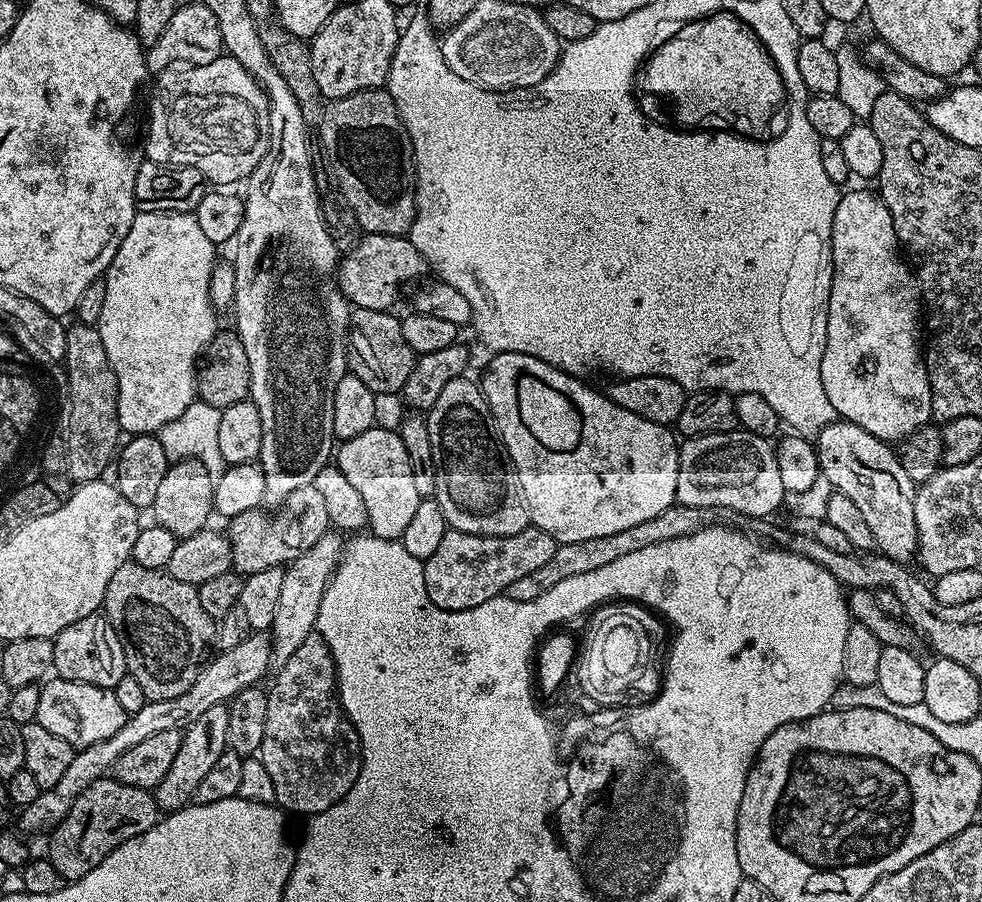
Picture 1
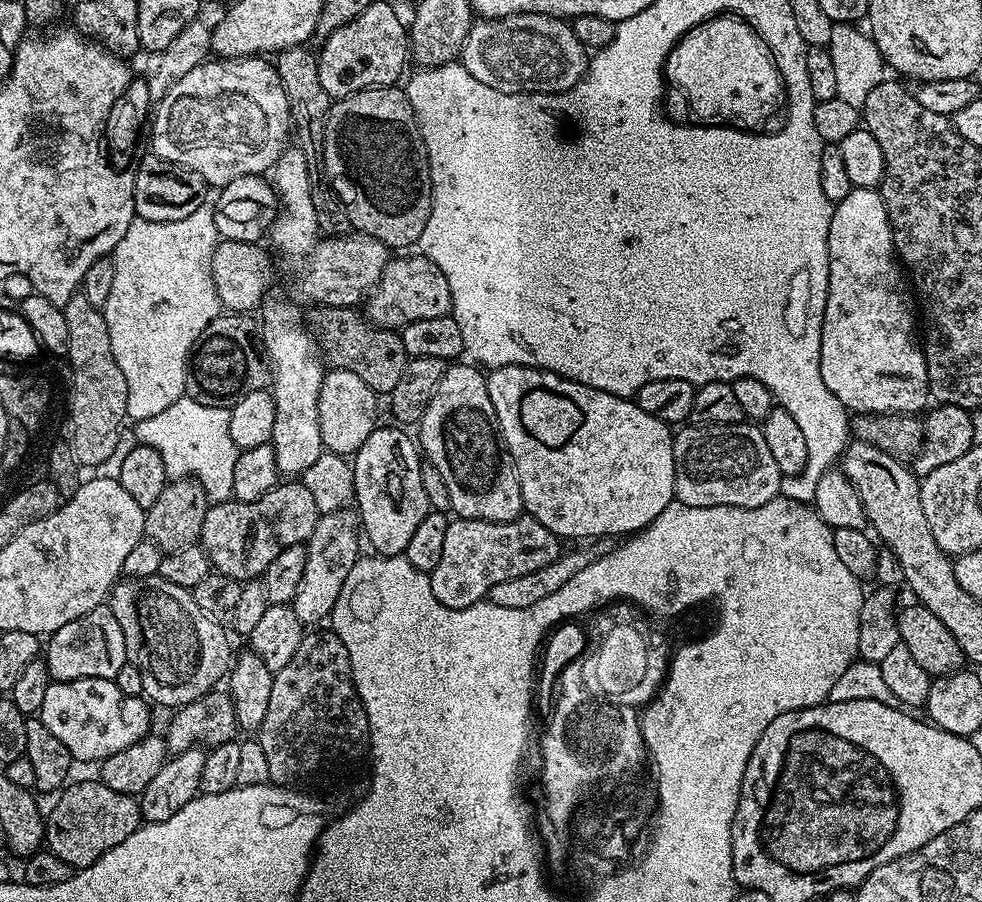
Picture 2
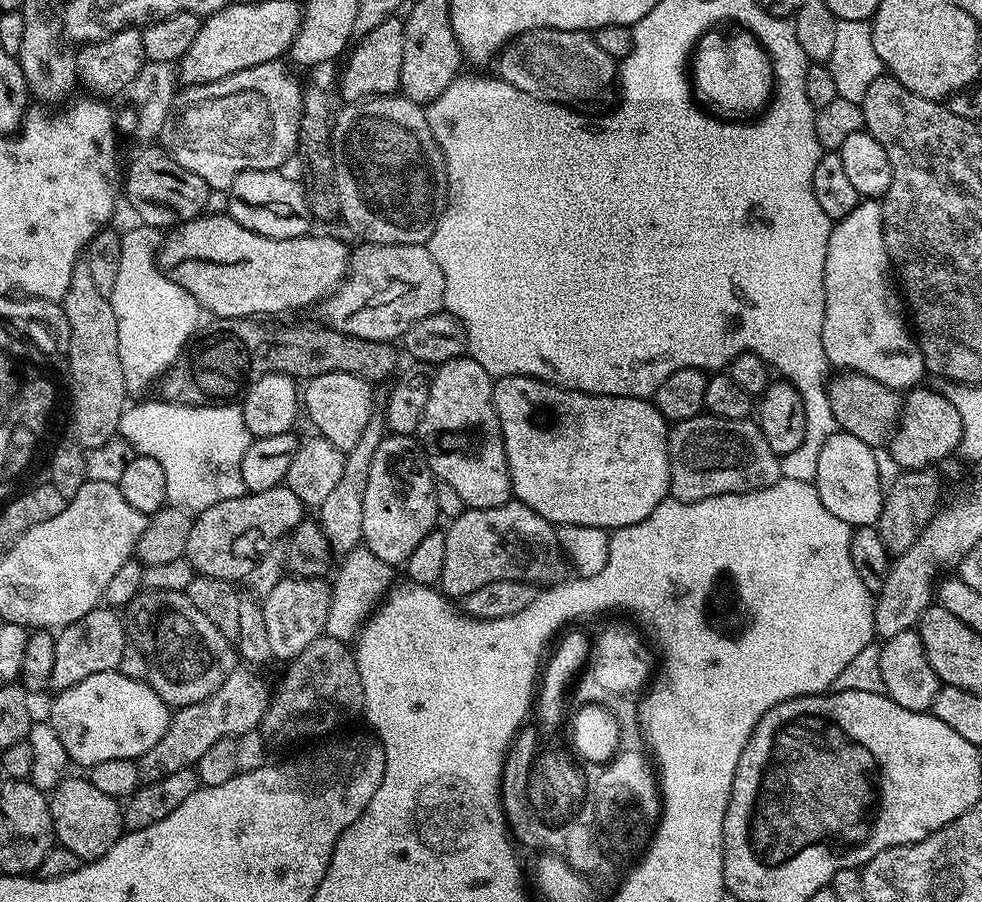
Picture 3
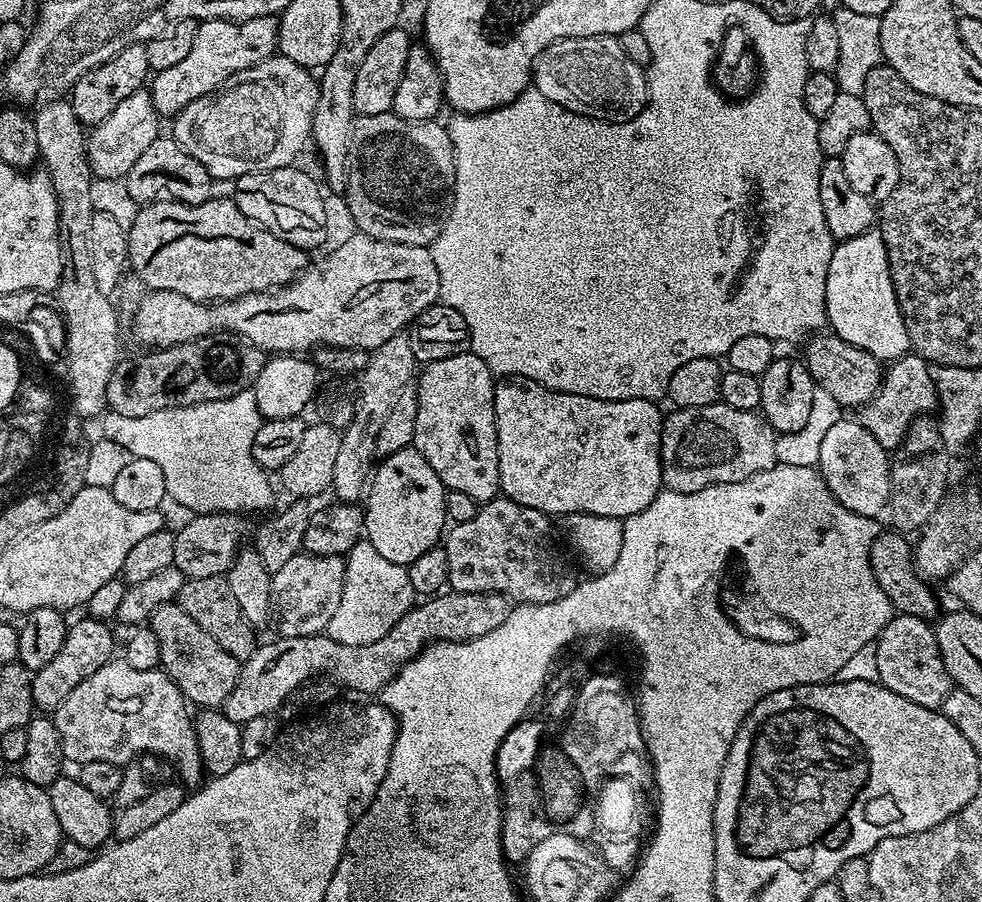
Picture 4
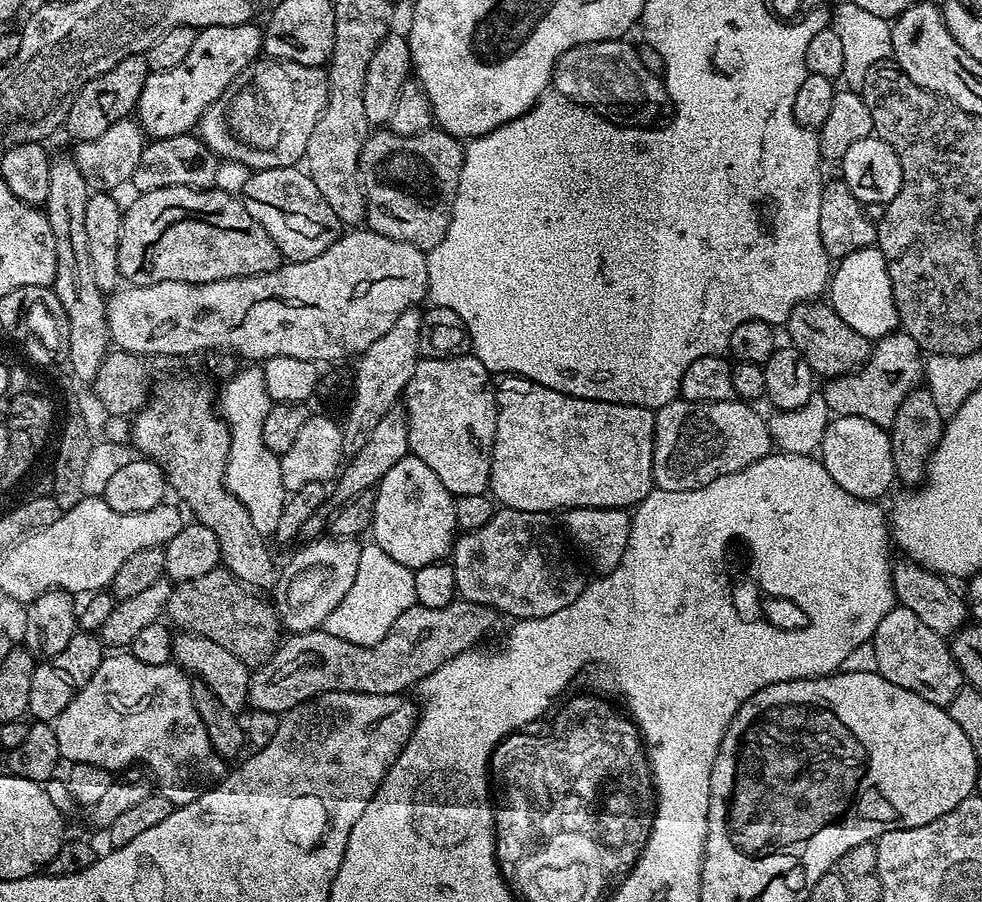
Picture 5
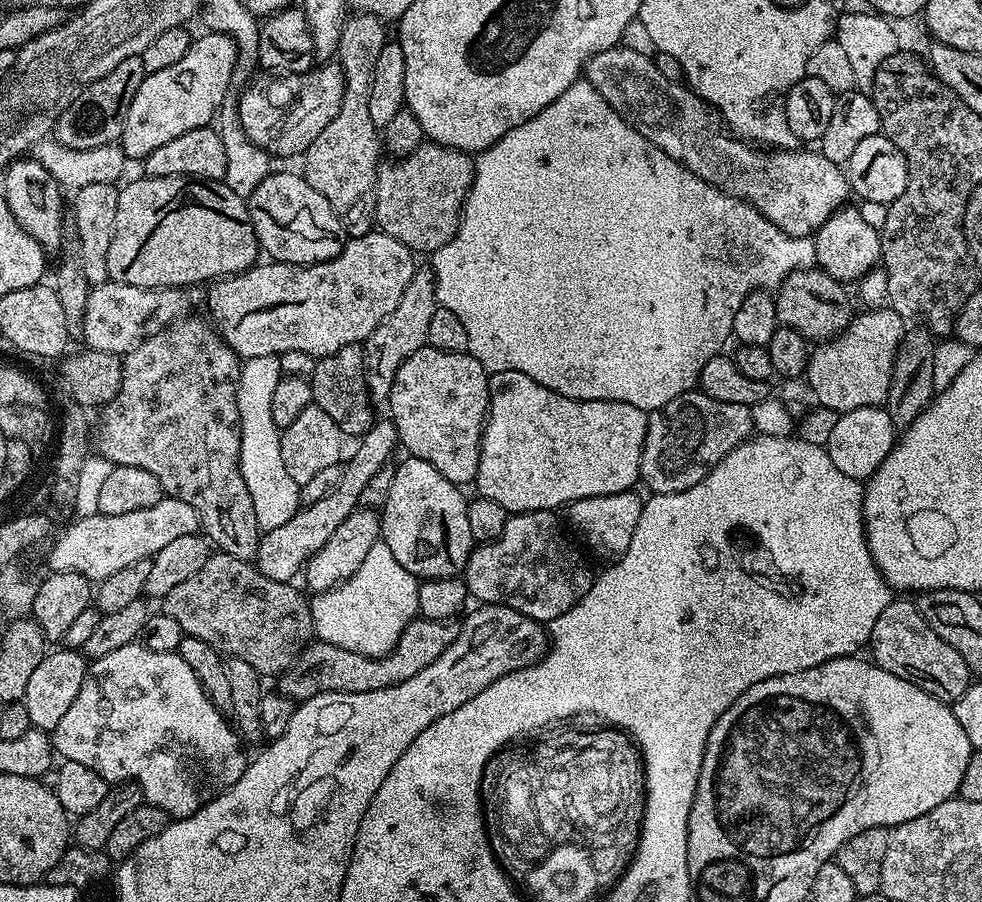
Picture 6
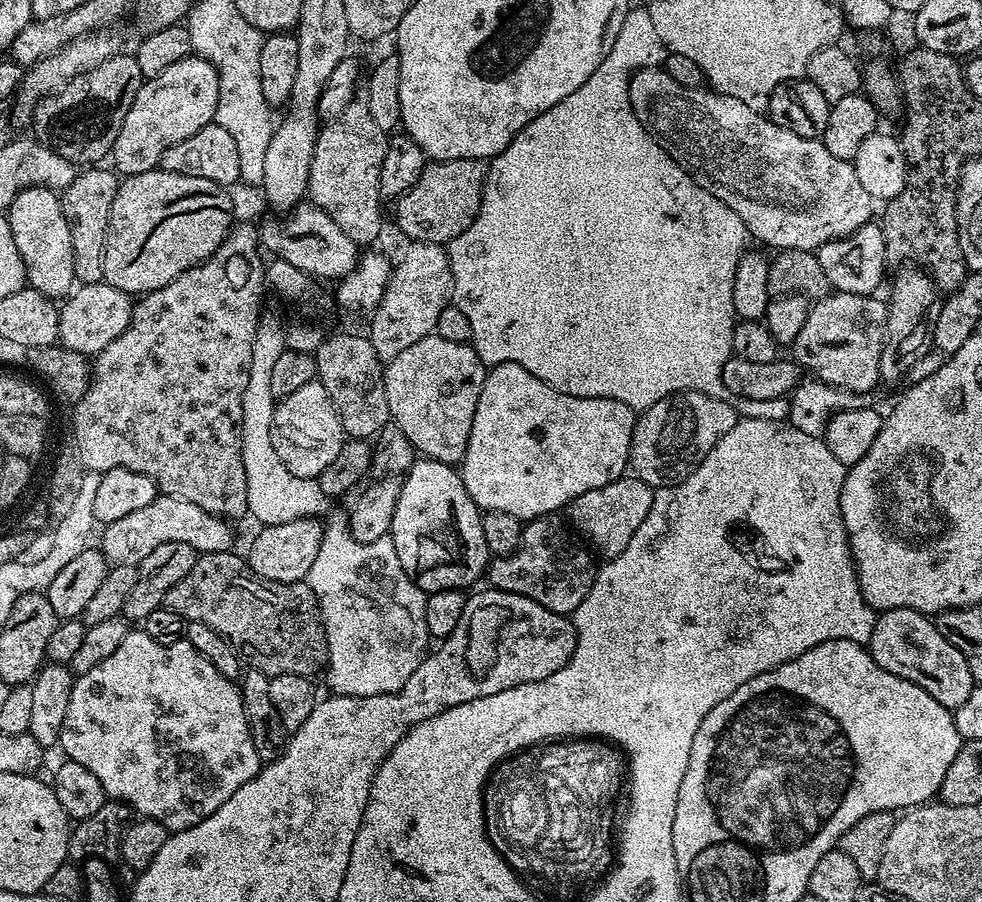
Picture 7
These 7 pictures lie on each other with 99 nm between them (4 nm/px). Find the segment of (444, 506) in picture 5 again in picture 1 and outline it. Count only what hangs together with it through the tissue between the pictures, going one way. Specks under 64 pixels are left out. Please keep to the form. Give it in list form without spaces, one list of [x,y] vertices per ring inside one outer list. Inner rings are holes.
[[[373,426],[349,440],[343,441],[335,449],[334,464],[346,474],[346,479],[352,483],[362,502],[366,502],[366,514],[368,515],[368,528],[371,535],[383,540],[400,540],[403,537],[406,525],[411,521],[414,510],[418,510],[422,497],[414,487],[414,474],[410,466],[410,454],[406,454],[406,446],[402,446],[402,438],[399,431]]]

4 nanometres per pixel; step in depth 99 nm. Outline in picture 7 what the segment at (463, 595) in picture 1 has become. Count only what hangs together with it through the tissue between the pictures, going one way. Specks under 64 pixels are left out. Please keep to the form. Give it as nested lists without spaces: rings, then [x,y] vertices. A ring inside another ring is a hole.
[[[553,514],[527,521],[520,533],[516,551],[509,556],[495,557],[489,563],[486,580],[493,588],[510,594],[522,594],[522,598],[530,598],[538,602],[538,606],[546,606],[546,610],[568,616],[576,611],[582,598],[590,594],[597,565],[592,564],[593,553],[583,543],[576,544],[577,537],[571,531],[564,532],[560,518]]]

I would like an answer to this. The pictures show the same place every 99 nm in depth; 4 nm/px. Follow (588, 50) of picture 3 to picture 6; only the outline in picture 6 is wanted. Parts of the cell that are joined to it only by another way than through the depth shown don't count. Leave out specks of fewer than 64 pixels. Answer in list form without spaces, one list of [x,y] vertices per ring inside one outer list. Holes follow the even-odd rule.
[[[617,46],[610,50],[602,50],[602,54],[594,54],[588,59],[586,65],[588,83],[594,86],[594,90],[598,90],[598,94],[602,94],[604,101],[627,124],[634,130],[638,130],[638,134],[654,142],[654,146],[670,154],[670,158],[674,158],[679,164],[689,168],[695,176],[702,178],[707,184],[721,188],[723,192],[731,192],[733,196],[739,196],[741,200],[748,201],[787,236],[811,237],[837,210],[849,203],[848,178],[841,165],[830,162],[830,158],[823,156],[819,150],[812,150],[812,152],[772,150],[769,151],[769,156],[764,153],[767,152],[764,150],[747,152],[743,148],[745,145],[735,135],[725,131],[717,113],[691,88],[670,78],[662,78],[655,59],[651,55],[643,56],[636,48],[624,47]],[[736,172],[741,176],[741,180],[736,180]]]

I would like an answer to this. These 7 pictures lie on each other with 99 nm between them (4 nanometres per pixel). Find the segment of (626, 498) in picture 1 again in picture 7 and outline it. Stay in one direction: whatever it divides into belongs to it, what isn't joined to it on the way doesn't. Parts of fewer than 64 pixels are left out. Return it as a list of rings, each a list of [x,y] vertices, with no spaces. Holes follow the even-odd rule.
[[[514,362],[493,364],[487,369],[482,394],[478,394],[478,410],[474,410],[474,426],[470,430],[470,442],[466,446],[466,454],[458,468],[464,488],[470,494],[472,501],[476,503],[476,507],[484,512],[510,514],[522,522],[537,520],[539,516],[551,516],[559,513],[561,510],[567,509],[568,503],[574,498],[578,498],[578,494],[586,494],[586,490],[598,490],[598,486],[606,486],[625,475],[626,469],[629,467],[628,451],[637,415],[636,410],[614,398],[578,398],[570,394],[562,394],[558,390],[554,390],[554,386],[546,386],[546,382],[542,382],[542,378],[534,378],[534,374],[530,374],[530,370],[526,370],[520,364]]]

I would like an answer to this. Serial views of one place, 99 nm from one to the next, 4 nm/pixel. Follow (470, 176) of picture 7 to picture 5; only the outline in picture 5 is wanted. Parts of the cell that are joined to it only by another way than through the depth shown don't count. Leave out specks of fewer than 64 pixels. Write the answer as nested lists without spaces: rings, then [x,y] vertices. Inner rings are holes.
[[[439,127],[427,128],[412,136],[399,136],[387,130],[373,131],[364,139],[360,151],[360,178],[364,185],[364,201],[368,207],[366,224],[371,231],[398,242],[410,242],[410,246],[421,248],[425,254],[446,238],[446,230],[452,217],[452,203],[458,190],[458,182],[464,165],[465,145],[440,131]]]

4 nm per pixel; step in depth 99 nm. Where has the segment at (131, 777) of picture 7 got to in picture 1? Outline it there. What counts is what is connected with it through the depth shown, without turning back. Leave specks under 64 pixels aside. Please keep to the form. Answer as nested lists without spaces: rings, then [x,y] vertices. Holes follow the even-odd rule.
[[[52,678],[40,688],[35,723],[46,726],[50,734],[63,738],[65,742],[70,742],[72,748],[79,750],[94,742],[102,742],[105,738],[111,738],[115,732],[122,730],[129,715],[129,712],[122,710],[122,705],[118,702],[113,689]]]

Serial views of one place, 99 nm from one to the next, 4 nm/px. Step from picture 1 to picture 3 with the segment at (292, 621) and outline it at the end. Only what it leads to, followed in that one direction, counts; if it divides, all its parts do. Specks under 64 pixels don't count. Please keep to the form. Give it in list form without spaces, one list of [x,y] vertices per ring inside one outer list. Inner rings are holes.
[[[373,414],[369,424],[354,446],[344,457],[342,479],[334,486],[333,492],[327,496],[318,509],[319,531],[327,540],[333,553],[345,554],[357,547],[362,540],[362,498],[366,498],[366,478],[370,478],[370,462],[374,462],[374,450],[386,435],[386,425],[379,415]]]

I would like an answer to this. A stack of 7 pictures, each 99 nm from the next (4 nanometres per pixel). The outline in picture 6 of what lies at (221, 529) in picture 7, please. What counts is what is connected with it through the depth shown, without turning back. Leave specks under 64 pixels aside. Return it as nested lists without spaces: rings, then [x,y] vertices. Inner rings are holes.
[[[171,498],[154,502],[154,506],[146,510],[133,510],[131,514],[97,514],[73,521],[60,537],[57,535],[51,541],[52,553],[48,556],[47,567],[53,572],[80,572],[93,582],[110,578],[110,574],[126,566],[134,566],[134,562],[156,556],[158,550],[182,538],[182,534],[197,534],[201,531],[194,506],[186,506],[186,502]]]

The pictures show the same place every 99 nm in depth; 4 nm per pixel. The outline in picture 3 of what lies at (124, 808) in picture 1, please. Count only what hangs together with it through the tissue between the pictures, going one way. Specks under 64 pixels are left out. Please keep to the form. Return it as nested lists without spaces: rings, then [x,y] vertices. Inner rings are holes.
[[[65,778],[48,796],[52,825],[56,835],[55,843],[61,848],[78,854],[82,862],[97,860],[114,842],[124,835],[124,810],[121,801],[110,794],[102,794],[88,779]]]

